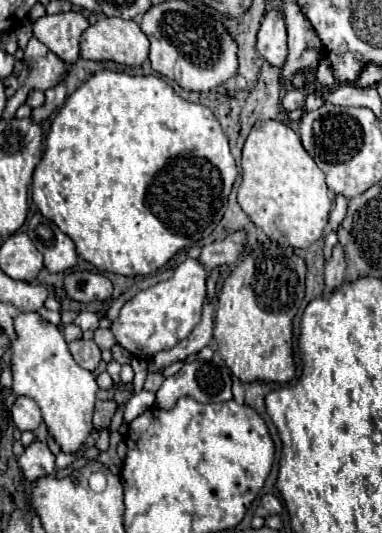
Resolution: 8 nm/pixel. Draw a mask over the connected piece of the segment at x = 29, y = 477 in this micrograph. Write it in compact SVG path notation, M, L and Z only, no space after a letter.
M34 440L24 450L24 454L18 458L18 464L20 464L20 470L22 470L26 482L34 482L42 476L56 472L54 454L48 450L46 442L42 442L42 440Z

